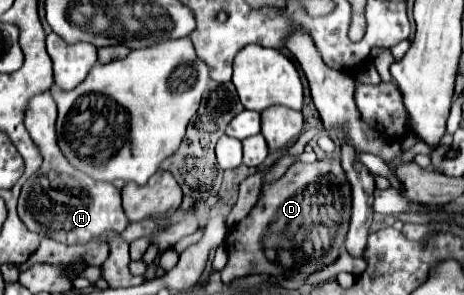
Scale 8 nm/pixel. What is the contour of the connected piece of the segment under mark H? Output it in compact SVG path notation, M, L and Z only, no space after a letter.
M43 91L29 99L25 109L25 129L29 131L35 147L43 157L41 169L25 181L19 197L19 217L27 225L29 231L39 233L41 237L55 239L65 245L83 245L95 237L101 237L107 231L121 233L129 219L121 209L121 191L113 183L93 181L85 173L71 169L63 153L57 147L55 135L55 117L57 105L51 97L51 91Z

